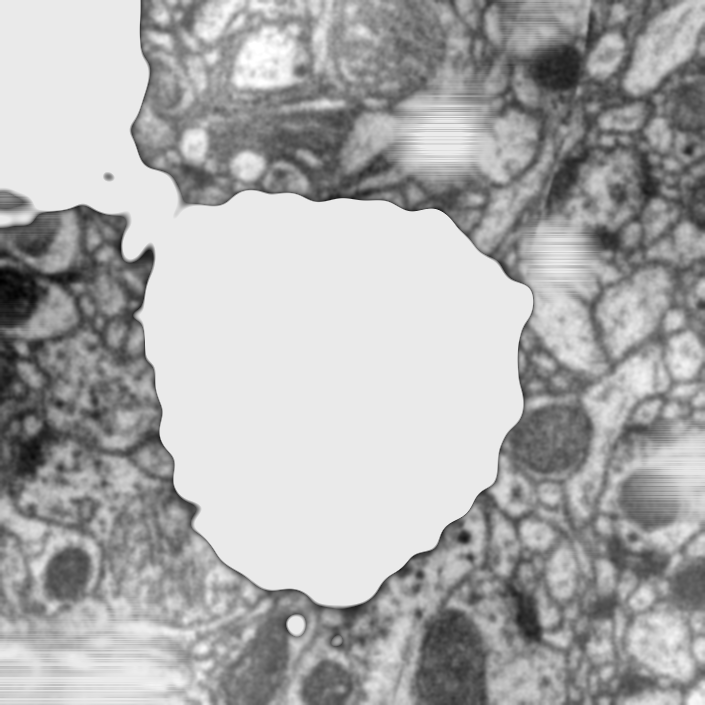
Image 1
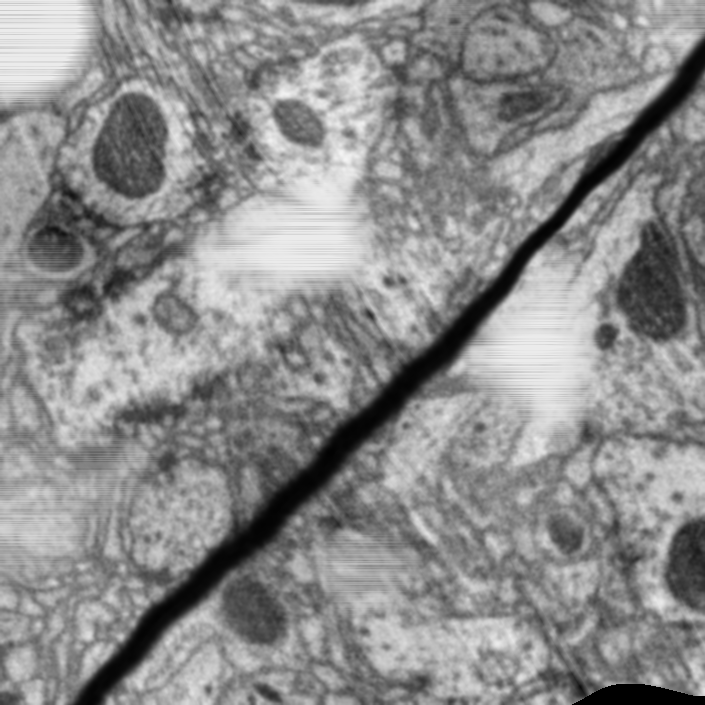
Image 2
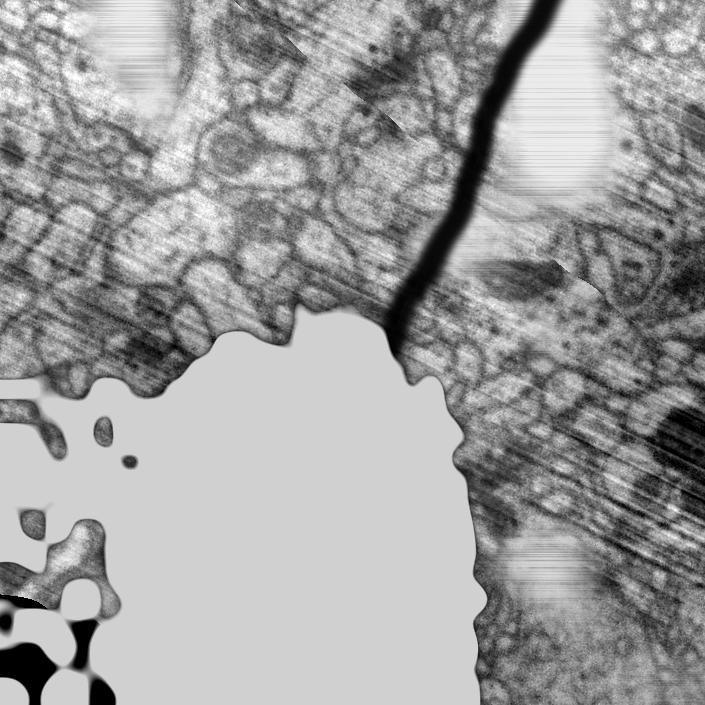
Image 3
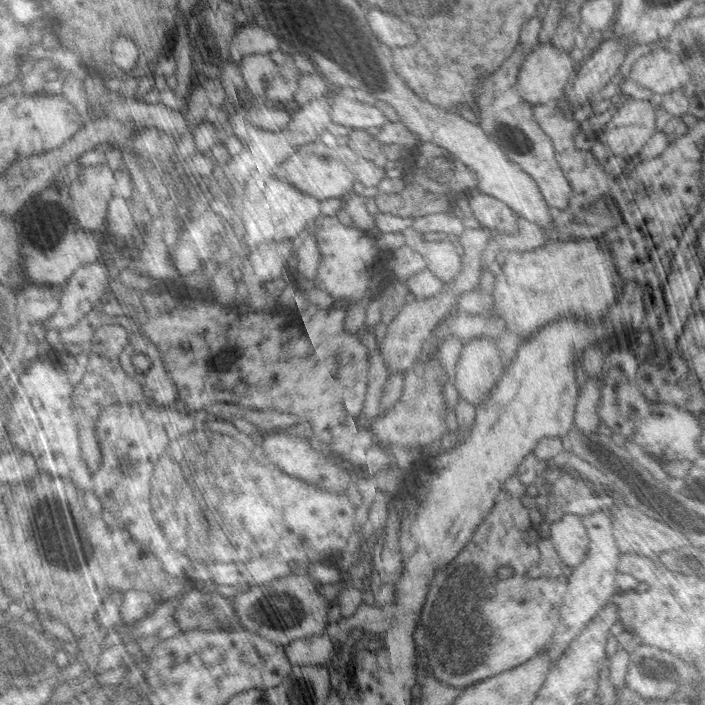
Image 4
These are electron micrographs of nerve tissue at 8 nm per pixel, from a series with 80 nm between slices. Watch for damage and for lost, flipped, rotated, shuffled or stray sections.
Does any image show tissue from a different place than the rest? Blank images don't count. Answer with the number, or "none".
2

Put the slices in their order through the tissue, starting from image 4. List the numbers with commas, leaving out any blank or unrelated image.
4, 3, 1

